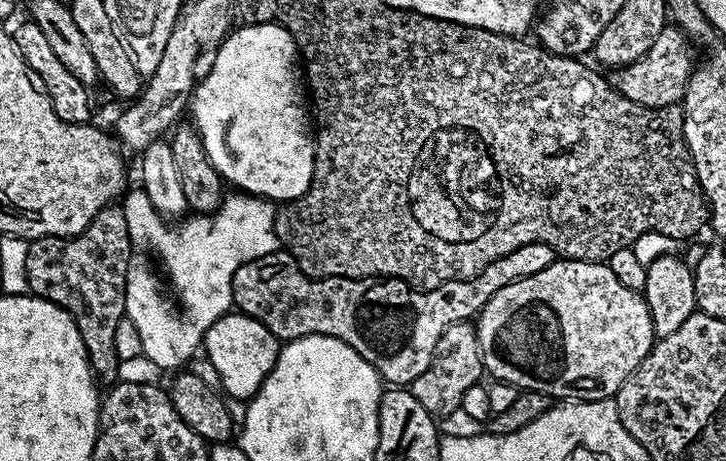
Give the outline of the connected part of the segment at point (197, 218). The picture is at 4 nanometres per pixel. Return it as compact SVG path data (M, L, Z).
M136 186L130 192L122 200L126 226L130 226L130 238L137 245L145 244L160 255L160 260L168 271L168 280L184 307L185 316L179 320L172 313L155 278L139 266L128 269L124 314L130 322L134 322L134 326L138 326L143 359L160 368L180 370L195 352L201 351L204 336L210 326L214 326L218 318L233 311L232 279L238 266L277 251L277 209L273 201L263 200L260 196L225 195L215 212L189 215L181 223L185 223L181 228L171 228L168 225L171 223L156 212L143 187Z

